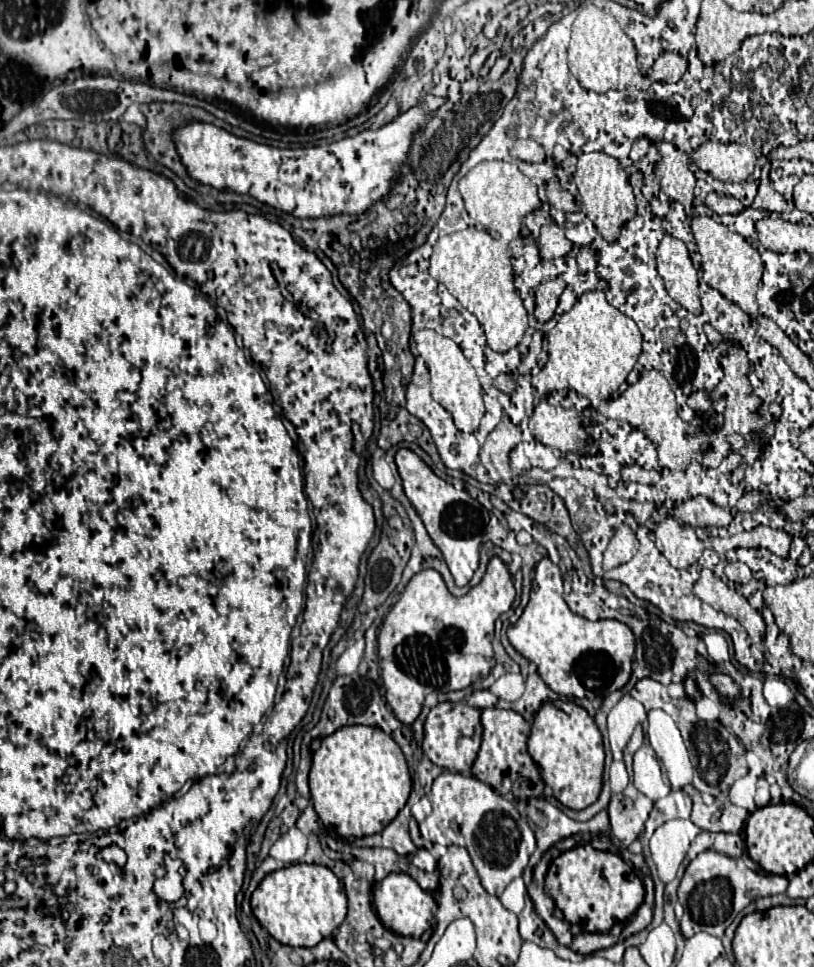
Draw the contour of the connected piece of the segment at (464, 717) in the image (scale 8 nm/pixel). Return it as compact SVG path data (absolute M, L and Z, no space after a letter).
M438 703L434 709L430 709L426 723L424 723L424 755L442 769L456 769L458 773L470 773L472 763L480 751L482 743L482 723L480 723L480 711L460 703Z

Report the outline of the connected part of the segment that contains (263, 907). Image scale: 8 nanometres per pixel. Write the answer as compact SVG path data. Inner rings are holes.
M296 863L264 877L252 893L252 911L260 925L282 945L314 947L344 923L346 893L342 881L328 867Z

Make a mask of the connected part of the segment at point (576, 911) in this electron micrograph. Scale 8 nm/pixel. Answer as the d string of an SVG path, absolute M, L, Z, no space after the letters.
M590 843L578 845L574 849L562 853L558 859L554 859L550 863L548 873L546 873L546 891L552 895L558 909L564 913L564 919L572 925L578 925L582 931L588 931L588 933L610 931L616 923L626 921L630 915L634 915L634 911L640 907L640 903L644 899L642 881L634 875L632 867L628 863L624 863L618 853L598 851Z

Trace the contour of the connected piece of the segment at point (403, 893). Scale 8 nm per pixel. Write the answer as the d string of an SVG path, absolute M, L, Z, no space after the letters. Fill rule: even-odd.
M390 873L374 887L374 905L382 925L396 935L404 937L422 937L422 933L430 927L434 919L436 901L428 891L424 891L410 875L406 873Z

